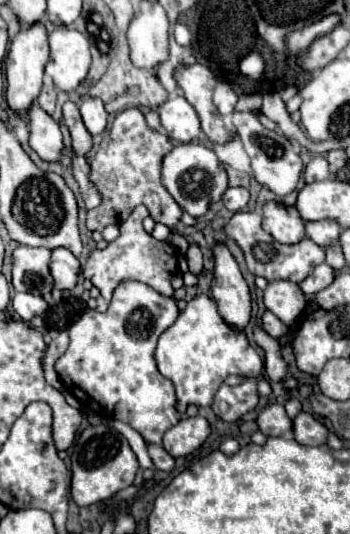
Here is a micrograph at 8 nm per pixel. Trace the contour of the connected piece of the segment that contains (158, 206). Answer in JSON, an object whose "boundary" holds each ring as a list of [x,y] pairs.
{"boundary":[[[136,107],[124,109],[116,115],[108,135],[102,139],[94,159],[90,161],[90,181],[102,195],[102,203],[96,209],[90,209],[86,215],[86,227],[90,231],[104,231],[106,225],[120,225],[128,219],[136,205],[146,205],[150,217],[156,223],[164,223],[166,227],[174,227],[182,209],[170,193],[160,183],[160,167],[166,153],[172,151],[172,143],[164,131],[154,131],[146,125],[144,113]]]}

